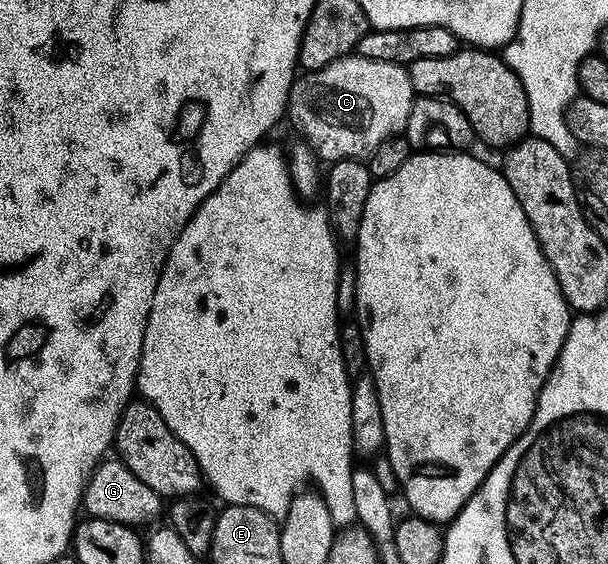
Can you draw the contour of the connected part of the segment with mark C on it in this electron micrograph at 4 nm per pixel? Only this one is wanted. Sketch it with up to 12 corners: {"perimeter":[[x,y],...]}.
{"perimeter":[[354,53],[294,78],[287,115],[318,160],[404,132],[402,64]]}

